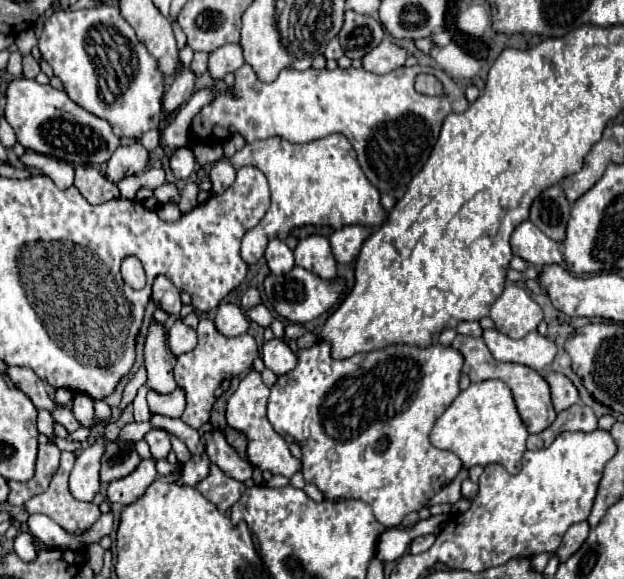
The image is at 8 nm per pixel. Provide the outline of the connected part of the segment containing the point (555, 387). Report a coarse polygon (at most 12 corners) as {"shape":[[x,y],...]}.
{"shape":[[550,371],[556,413],[578,403],[578,391],[568,377]]}

